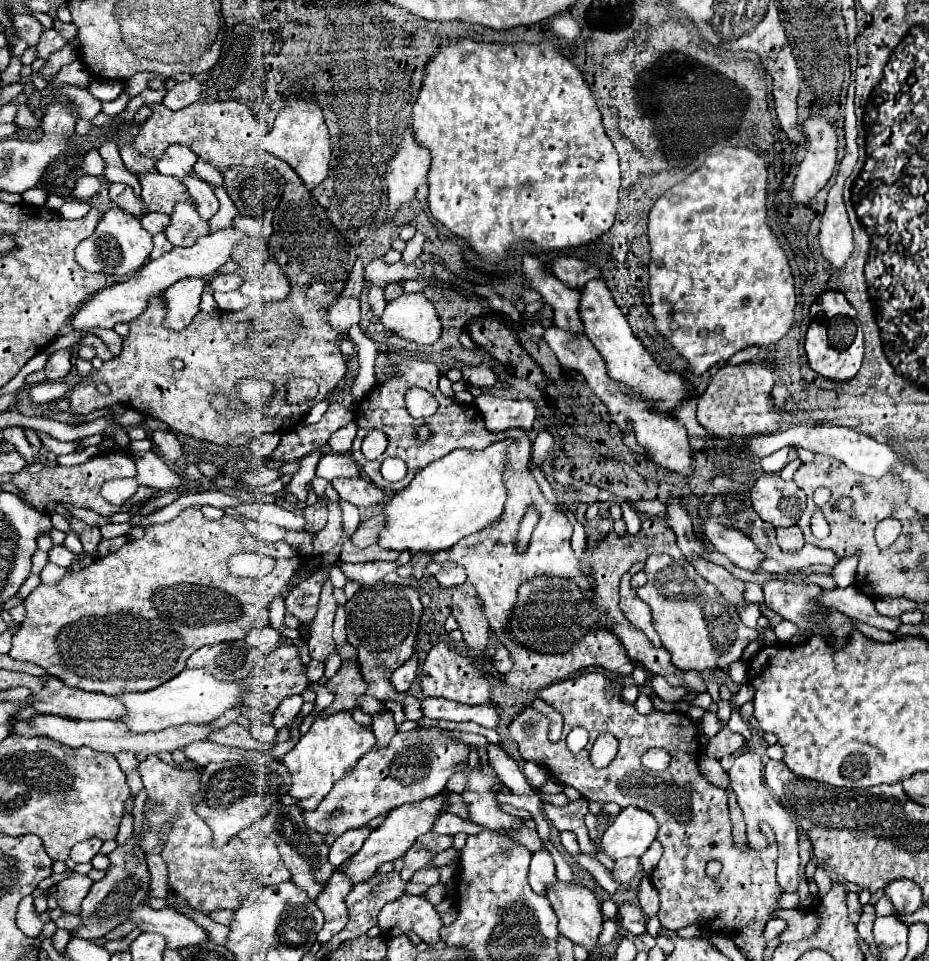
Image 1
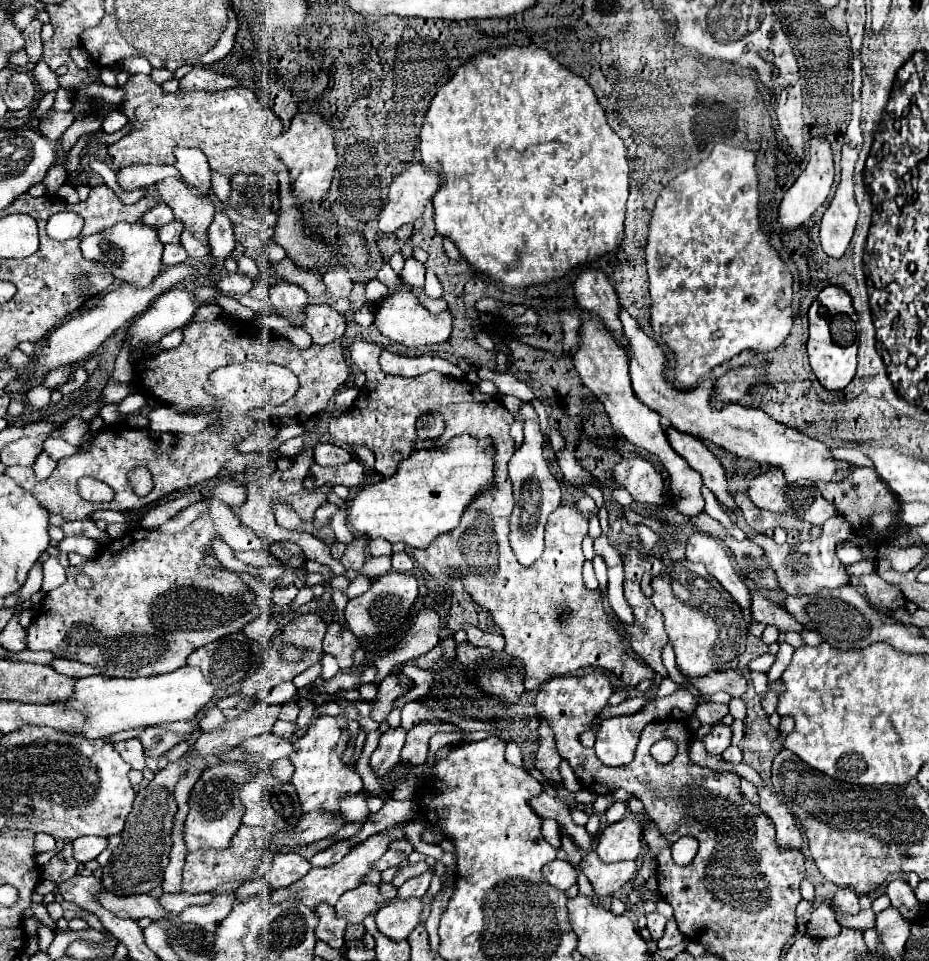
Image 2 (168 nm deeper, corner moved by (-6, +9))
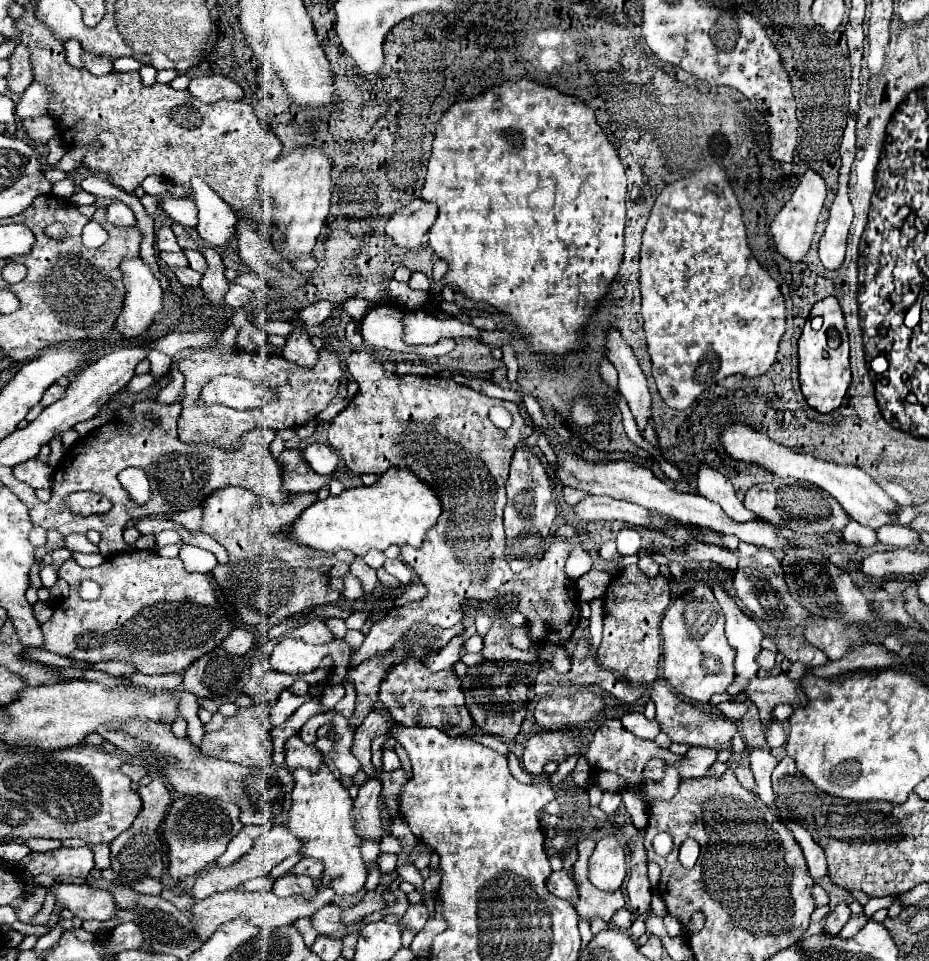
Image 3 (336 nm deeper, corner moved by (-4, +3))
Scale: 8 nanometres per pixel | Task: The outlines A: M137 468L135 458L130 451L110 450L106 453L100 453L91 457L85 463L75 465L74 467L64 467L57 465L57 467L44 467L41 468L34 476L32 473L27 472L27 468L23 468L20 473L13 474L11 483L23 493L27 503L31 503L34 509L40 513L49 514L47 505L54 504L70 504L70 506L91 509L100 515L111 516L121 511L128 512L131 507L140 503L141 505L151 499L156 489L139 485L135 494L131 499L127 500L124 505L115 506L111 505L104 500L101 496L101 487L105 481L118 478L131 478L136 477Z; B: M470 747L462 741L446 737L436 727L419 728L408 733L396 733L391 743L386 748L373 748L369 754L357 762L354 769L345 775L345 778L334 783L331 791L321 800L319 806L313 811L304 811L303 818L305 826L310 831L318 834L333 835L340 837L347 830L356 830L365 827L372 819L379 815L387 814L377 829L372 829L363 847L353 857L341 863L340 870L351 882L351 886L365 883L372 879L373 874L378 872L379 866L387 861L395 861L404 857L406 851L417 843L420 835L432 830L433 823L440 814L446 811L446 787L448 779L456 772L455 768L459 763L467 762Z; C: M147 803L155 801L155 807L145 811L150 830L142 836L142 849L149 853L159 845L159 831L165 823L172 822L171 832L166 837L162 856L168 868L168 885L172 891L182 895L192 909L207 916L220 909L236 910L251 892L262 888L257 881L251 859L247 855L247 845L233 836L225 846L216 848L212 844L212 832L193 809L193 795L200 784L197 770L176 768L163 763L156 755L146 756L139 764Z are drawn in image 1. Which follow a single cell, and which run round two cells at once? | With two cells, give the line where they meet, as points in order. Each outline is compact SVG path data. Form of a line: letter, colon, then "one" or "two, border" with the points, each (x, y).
A: one
B: two, border (445, 791), (422, 798), (419, 801), (401, 804), (393, 808), (388, 814)
C: one

